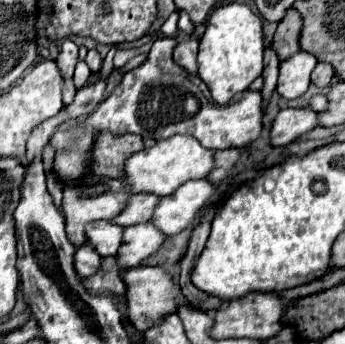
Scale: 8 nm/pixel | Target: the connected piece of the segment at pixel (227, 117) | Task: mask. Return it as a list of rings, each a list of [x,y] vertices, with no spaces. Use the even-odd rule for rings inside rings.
[[[158,39],[154,41],[148,59],[128,71],[116,89],[104,99],[98,109],[84,121],[94,127],[96,133],[112,131],[120,133],[136,133],[150,135],[150,139],[162,141],[172,135],[192,135],[202,147],[210,151],[244,147],[252,143],[262,131],[262,95],[260,91],[240,91],[226,105],[218,105],[206,87],[206,83],[188,73],[184,67],[176,65],[172,59],[172,49],[164,57],[164,63],[158,61]]]

